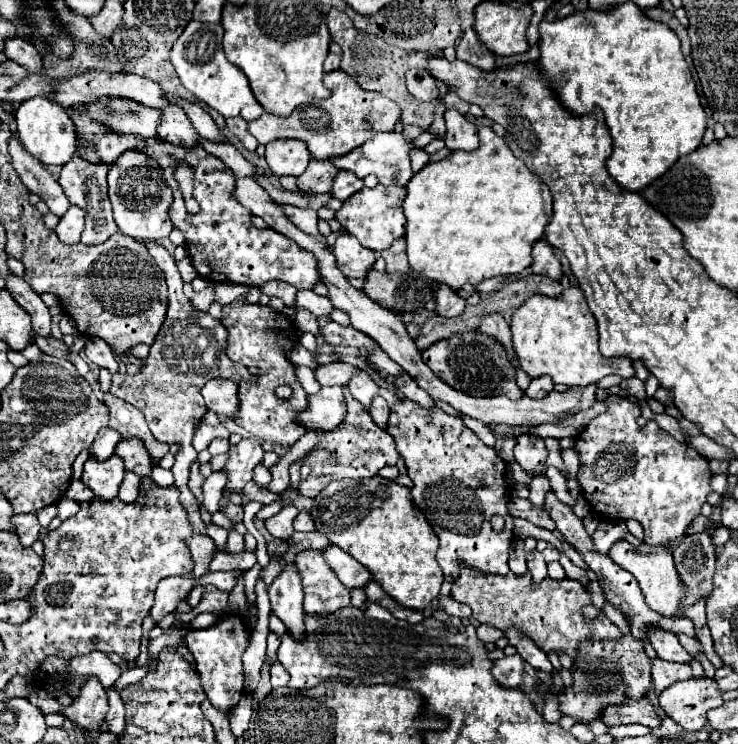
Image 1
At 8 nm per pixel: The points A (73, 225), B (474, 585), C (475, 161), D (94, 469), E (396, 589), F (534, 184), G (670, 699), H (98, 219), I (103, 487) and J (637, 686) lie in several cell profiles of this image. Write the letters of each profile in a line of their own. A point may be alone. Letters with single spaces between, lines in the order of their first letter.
A
B
C F
D I
E
G
H
J

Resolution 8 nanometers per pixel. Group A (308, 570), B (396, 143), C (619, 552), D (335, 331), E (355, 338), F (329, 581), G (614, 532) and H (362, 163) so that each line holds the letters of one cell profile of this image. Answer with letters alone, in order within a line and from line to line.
A F
B H
C
D E
G

